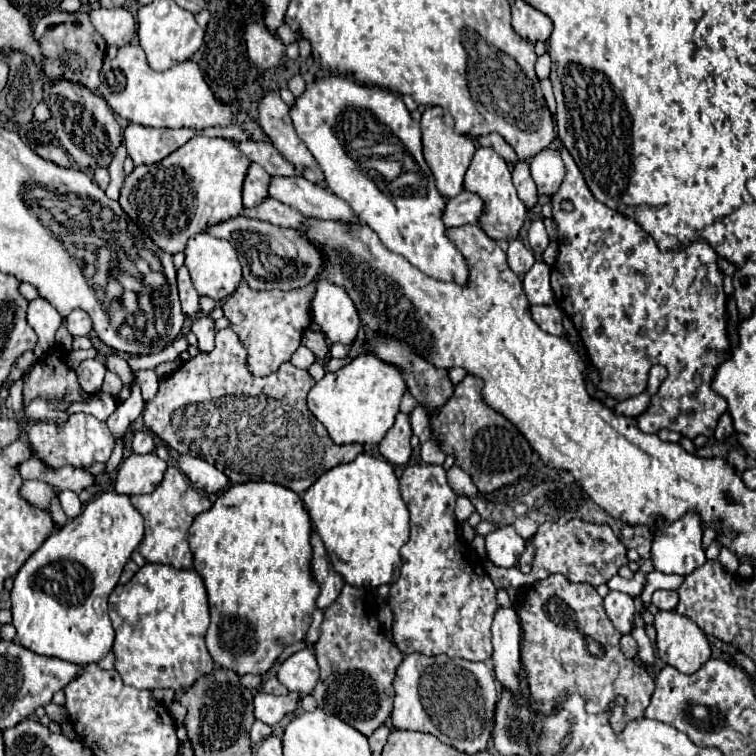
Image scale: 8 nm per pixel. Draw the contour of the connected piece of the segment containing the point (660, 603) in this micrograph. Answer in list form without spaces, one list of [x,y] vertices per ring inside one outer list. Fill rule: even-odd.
[[[655,590],[653,592],[653,604],[659,610],[675,610],[677,602],[679,602],[679,596],[675,590]]]

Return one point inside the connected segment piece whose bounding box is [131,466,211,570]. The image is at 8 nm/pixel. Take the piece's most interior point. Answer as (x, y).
(168, 512)

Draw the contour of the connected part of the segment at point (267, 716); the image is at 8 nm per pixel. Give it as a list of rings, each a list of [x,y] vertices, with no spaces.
[[[289,692],[285,696],[273,696],[273,694],[255,694],[255,718],[273,726],[277,724],[285,714],[291,714],[297,710],[301,696],[299,692]]]

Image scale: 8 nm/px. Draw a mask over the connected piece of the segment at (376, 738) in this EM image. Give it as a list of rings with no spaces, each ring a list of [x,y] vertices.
[[[381,726],[381,728],[377,728],[377,730],[369,736],[369,744],[371,744],[371,750],[373,750],[373,752],[381,752],[381,750],[383,750],[389,732],[391,732],[389,726]]]

